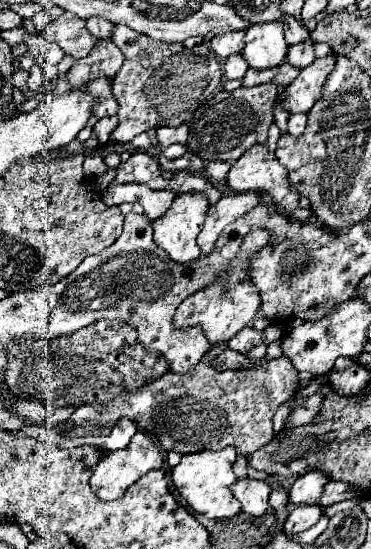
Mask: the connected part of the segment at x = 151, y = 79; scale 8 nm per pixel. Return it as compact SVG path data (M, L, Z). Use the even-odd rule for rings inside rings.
M114 25L112 41L124 53L124 65L112 81L112 93L120 105L120 125L112 133L112 141L128 143L132 137L156 129L158 121L178 127L214 93L222 79L222 63L210 49L186 49L182 43L154 41L130 27Z

